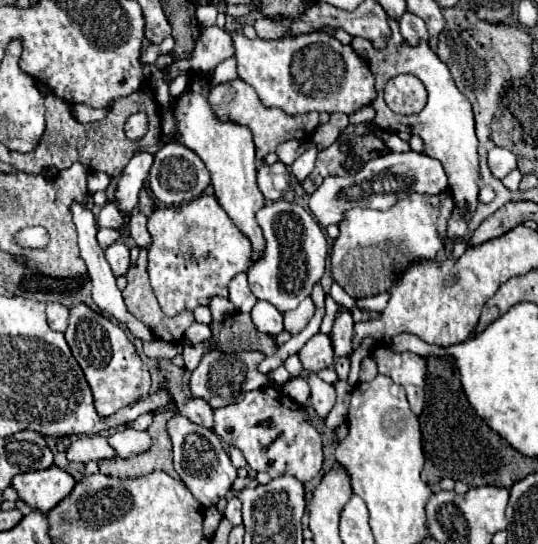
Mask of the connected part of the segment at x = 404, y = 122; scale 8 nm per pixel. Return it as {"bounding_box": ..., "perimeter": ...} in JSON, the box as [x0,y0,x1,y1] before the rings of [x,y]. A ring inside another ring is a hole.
{"bounding_box":[352,19,480,217],"perimeter":[[[390,19],[390,27],[392,27],[392,43],[388,43],[388,47],[384,51],[372,51],[372,43],[364,43],[364,39],[354,39],[354,43],[352,43],[352,47],[356,51],[366,53],[370,71],[376,77],[378,97],[372,103],[372,107],[376,109],[374,123],[378,127],[382,127],[384,131],[408,131],[412,135],[420,135],[424,139],[424,153],[442,163],[442,167],[448,175],[448,181],[450,181],[450,191],[452,191],[454,201],[468,203],[468,207],[470,207],[468,217],[472,217],[476,203],[478,203],[476,179],[480,177],[478,151],[476,151],[478,139],[474,133],[472,107],[464,99],[464,95],[460,95],[460,91],[456,89],[448,67],[438,59],[438,55],[428,47],[426,41],[416,45],[416,47],[408,47],[408,43],[404,43],[404,39],[400,37],[400,29],[398,29],[398,23],[394,19]],[[402,73],[416,75],[428,91],[428,103],[416,115],[396,115],[388,109],[388,105],[382,99],[382,89],[384,89],[386,81],[396,77],[396,75],[402,75]]]}

